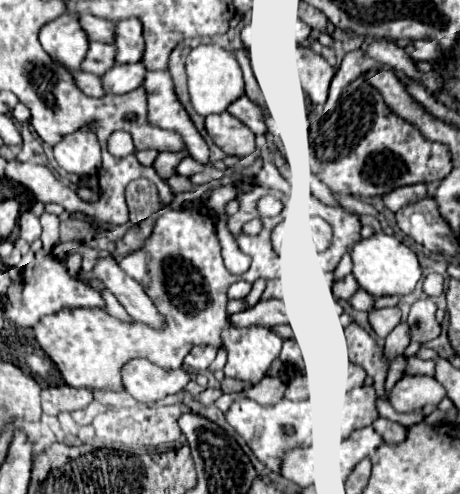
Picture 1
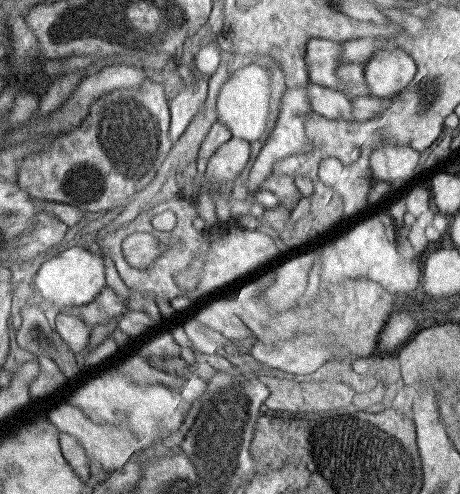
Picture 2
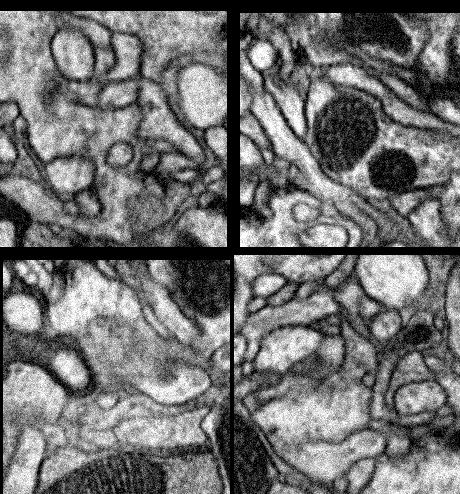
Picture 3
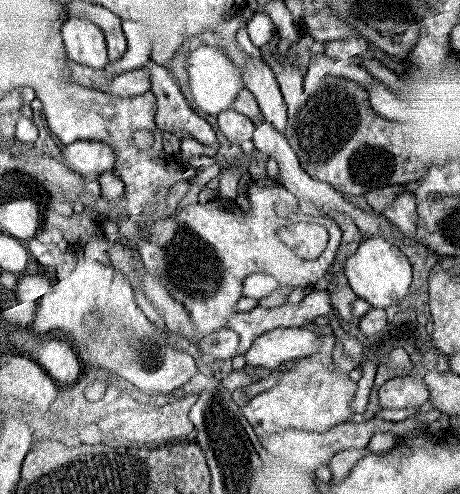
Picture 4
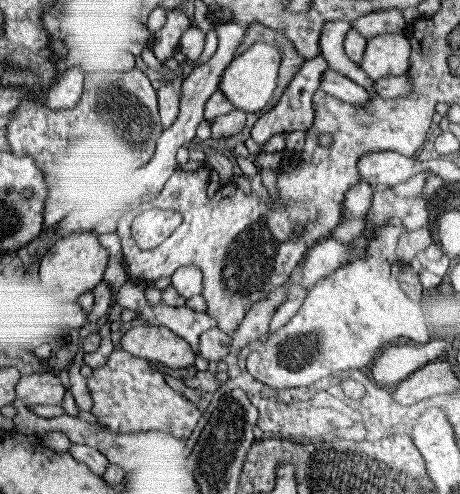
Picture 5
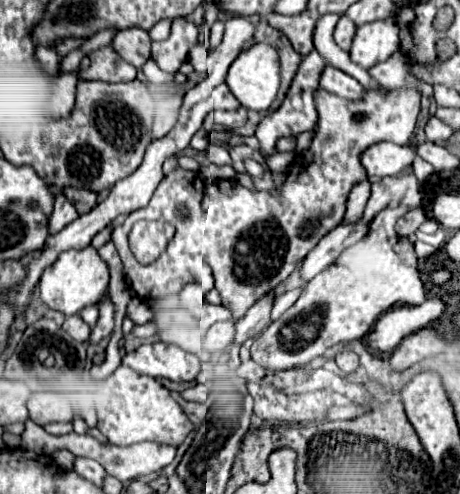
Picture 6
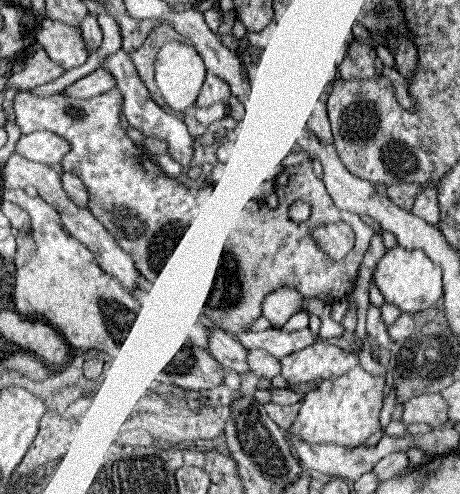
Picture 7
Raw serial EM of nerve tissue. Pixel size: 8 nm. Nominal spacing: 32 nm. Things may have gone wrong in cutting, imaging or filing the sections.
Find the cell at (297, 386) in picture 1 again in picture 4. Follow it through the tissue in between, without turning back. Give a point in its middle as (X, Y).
(346, 365)

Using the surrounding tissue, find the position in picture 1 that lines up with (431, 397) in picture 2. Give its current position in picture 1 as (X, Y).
(14, 429)

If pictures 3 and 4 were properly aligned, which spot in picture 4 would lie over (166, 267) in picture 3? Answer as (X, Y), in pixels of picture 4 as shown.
(159, 254)

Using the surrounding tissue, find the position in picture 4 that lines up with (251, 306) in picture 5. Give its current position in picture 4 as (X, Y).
(183, 306)

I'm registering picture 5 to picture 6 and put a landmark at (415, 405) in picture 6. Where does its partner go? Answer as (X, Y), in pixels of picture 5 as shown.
(424, 434)

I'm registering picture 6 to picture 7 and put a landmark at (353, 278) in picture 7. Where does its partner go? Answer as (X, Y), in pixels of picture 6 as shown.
(129, 280)

